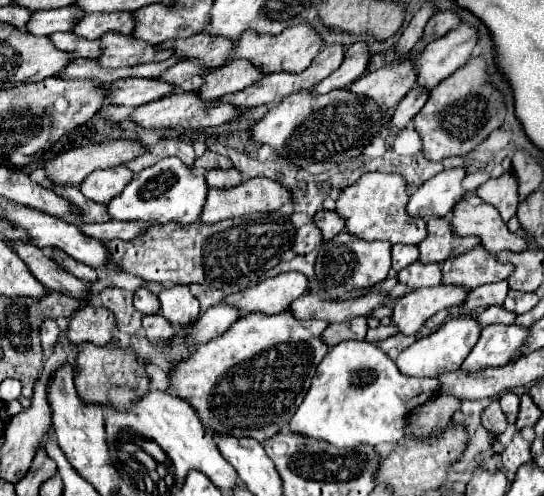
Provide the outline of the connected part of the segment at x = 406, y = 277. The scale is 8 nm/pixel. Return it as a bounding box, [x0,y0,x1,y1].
[397,262,441,290]

